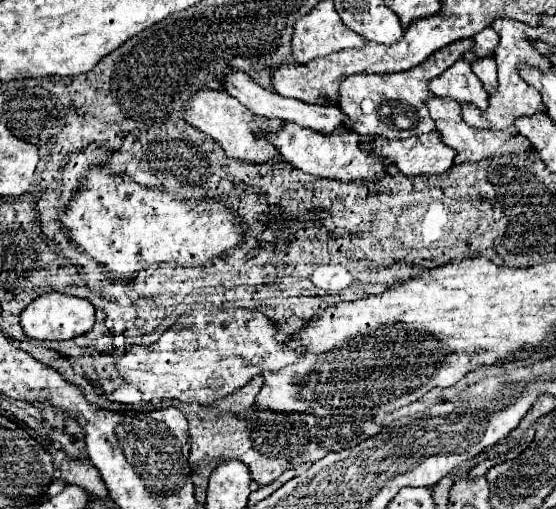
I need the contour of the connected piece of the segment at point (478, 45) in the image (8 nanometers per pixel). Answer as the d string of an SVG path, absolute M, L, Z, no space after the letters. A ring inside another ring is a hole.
M492 27L476 33L472 39L474 39L472 51L466 51L466 53L464 53L464 59L466 59L468 63L474 63L476 59L494 53L494 49L496 49L496 45L498 45L498 33L496 33Z

